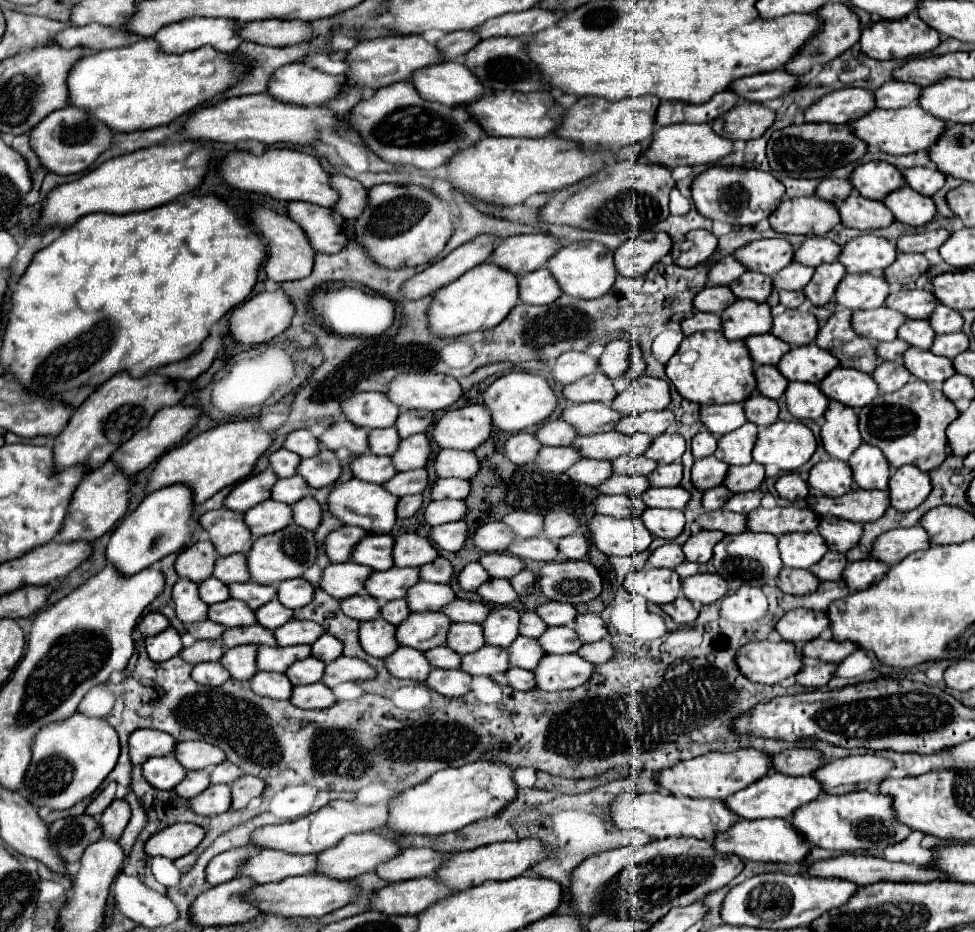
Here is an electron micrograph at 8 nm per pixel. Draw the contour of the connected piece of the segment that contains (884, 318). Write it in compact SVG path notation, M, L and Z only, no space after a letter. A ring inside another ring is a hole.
M875 308L871 312L853 312L851 326L855 332L871 342L891 342L897 338L897 328L905 322L905 316L891 308Z

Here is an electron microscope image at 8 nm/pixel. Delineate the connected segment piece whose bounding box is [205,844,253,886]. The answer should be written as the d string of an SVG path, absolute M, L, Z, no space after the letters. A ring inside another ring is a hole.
M247 844L243 848L235 848L223 854L217 854L205 868L207 874L207 884L209 886L217 886L223 882L229 882L231 878L235 878L239 874L239 864L245 862L245 858L251 854L253 846Z

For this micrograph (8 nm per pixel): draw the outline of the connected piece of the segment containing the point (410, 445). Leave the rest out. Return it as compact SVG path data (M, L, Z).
M413 434L401 440L397 452L391 456L397 472L407 472L415 468L425 468L431 454L431 446L425 434Z

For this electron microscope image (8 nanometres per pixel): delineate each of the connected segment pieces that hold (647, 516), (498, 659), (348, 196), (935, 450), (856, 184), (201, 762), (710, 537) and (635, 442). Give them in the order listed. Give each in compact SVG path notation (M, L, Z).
M647 508L641 520L653 536L669 540L677 538L685 526L683 510L673 510L673 508Z
M483 646L479 652L471 652L461 656L461 670L471 676L491 676L497 672L507 672L511 668L509 654L505 648Z
M331 174L329 182L331 188L339 194L339 200L333 204L333 210L347 220L357 218L367 204L367 190L361 186L361 182L351 180L343 174Z
M921 380L907 382L899 392L879 394L871 404L857 410L859 432L863 442L877 446L893 468L911 464L923 472L929 472L949 456L945 430L959 416L959 410L941 390L929 388Z
M867 162L859 164L849 178L851 186L865 198L883 200L895 188L905 186L905 180L897 168L887 162Z
M177 742L175 758L185 770L207 770L225 760L221 748L207 742Z
M699 530L697 534L691 534L689 540L683 544L685 560L707 564L713 558L713 546L723 538L723 532L717 530Z
M603 432L593 436L577 436L571 446L579 450L583 458L597 458L597 460L613 460L621 454L641 456L649 448L651 438L645 434L621 434L621 432Z

